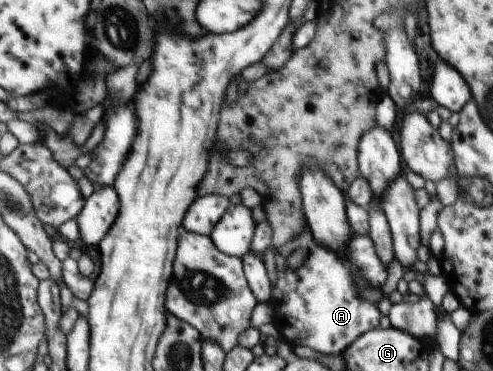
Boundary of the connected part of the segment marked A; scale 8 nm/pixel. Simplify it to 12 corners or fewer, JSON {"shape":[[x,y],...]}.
{"shape":[[308,224],[297,271],[276,259],[273,317],[281,340],[340,355],[378,327],[356,273],[386,281],[370,236],[344,257]]}

